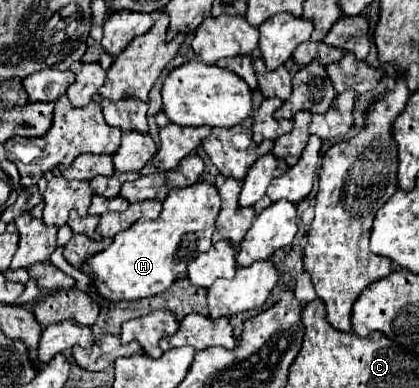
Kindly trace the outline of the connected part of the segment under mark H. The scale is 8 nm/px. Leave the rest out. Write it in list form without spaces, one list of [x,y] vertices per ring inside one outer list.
[[[208,182],[172,190],[156,220],[138,220],[132,228],[116,234],[104,252],[90,256],[90,260],[82,264],[82,272],[94,280],[96,292],[110,302],[140,300],[160,294],[168,290],[180,274],[186,274],[190,260],[198,258],[198,254],[212,246],[210,238],[218,212],[220,196],[216,186]]]

